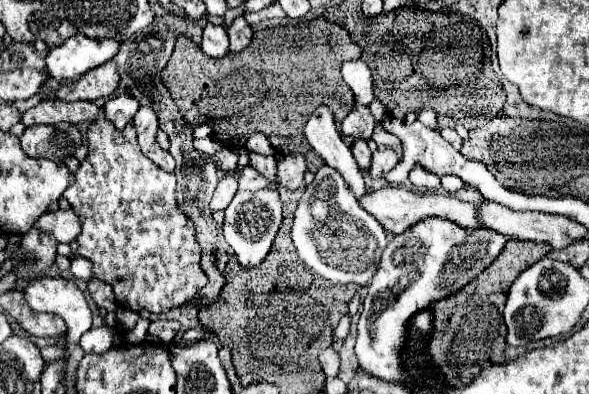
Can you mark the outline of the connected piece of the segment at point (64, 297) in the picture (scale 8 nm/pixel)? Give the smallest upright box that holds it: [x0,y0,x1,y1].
[24,276,92,344]

